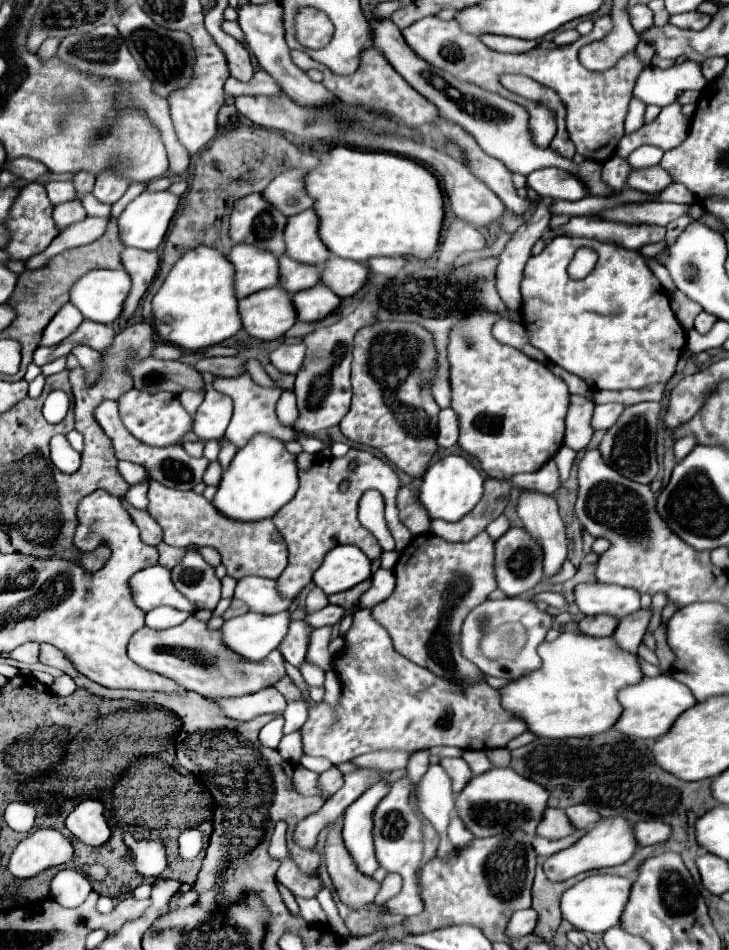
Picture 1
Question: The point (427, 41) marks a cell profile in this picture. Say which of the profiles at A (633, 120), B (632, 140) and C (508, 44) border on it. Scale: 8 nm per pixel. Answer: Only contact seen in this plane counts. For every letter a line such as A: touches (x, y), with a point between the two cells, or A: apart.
A: touches (625, 116)
B: touches (618, 143)
C: touches (485, 43)

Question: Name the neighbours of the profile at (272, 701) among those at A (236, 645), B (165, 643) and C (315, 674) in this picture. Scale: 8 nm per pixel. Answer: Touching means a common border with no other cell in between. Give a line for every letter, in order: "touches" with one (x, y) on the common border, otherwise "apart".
A: apart
B: touches (242, 695)
C: apart

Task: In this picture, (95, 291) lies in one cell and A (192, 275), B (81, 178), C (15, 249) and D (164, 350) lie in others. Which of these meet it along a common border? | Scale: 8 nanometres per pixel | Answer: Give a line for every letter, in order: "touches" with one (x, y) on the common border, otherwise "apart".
A: apart
B: apart
C: apart
D: apart

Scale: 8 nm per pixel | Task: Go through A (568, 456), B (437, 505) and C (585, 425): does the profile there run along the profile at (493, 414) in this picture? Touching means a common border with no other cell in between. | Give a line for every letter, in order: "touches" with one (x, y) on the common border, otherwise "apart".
A: touches (557, 451)
B: touches (466, 456)
C: touches (565, 417)

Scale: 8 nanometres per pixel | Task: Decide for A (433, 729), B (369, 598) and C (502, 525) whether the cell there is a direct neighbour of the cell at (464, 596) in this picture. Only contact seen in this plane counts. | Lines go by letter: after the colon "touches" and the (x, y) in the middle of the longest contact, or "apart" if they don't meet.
A: touches (415, 662)
B: touches (390, 594)
C: touches (489, 535)

